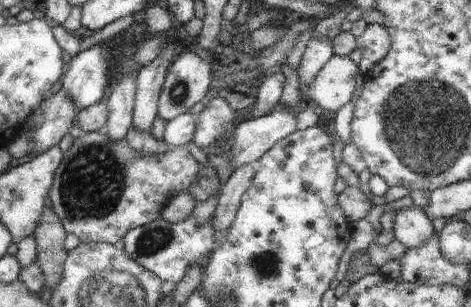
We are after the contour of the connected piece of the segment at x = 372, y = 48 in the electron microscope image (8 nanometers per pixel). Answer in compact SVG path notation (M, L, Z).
M369 23L364 34L356 41L362 51L358 69L365 76L376 63L387 55L391 47L390 35L384 26Z

